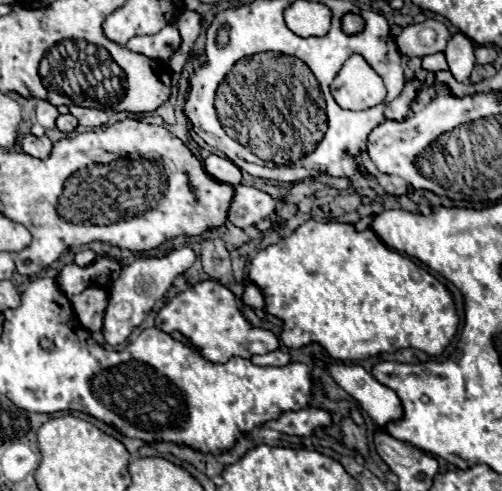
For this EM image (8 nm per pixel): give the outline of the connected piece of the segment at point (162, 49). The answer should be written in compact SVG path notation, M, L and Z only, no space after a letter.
M168 23L156 35L136 35L128 39L128 43L124 43L128 51L134 51L150 59L158 59L158 61L168 61L170 55L178 49L178 45L180 45L180 35L174 23Z

